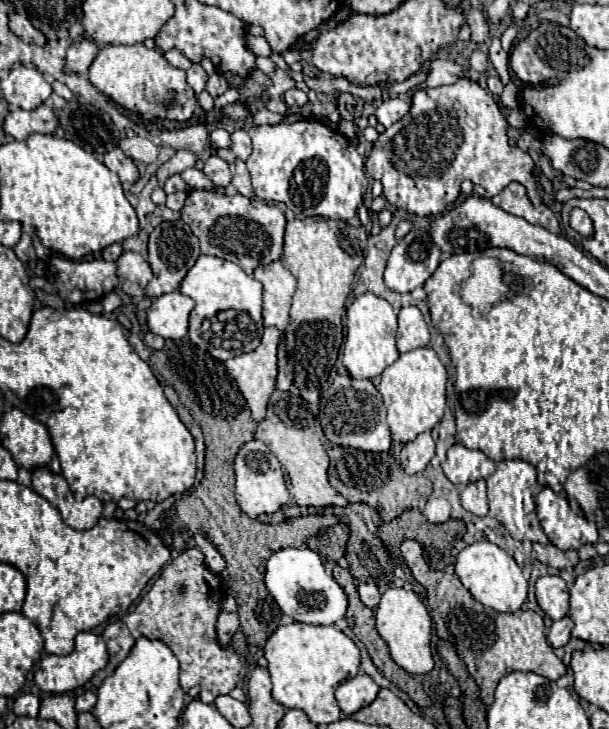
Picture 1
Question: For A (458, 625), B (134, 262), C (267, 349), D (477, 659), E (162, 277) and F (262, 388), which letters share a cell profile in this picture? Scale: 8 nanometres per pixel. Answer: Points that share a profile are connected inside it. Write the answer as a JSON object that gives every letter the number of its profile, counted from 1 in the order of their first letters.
{"A":1,"B":2,"C":3,"D":1,"E":4,"F":3}

